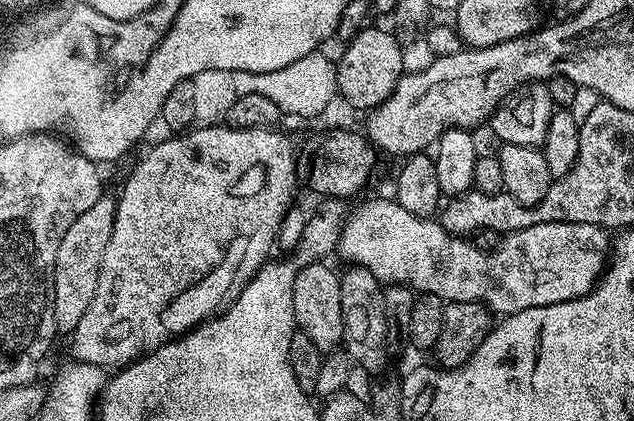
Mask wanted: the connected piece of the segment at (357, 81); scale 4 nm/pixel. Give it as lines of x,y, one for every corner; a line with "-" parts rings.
370,26
362,30
346,46
342,59
337,59
338,94
350,106
369,112
380,105
396,88
404,73
402,69
403,43
389,30

